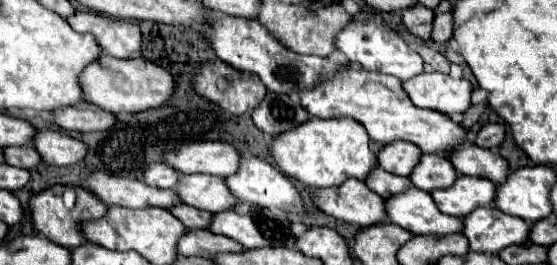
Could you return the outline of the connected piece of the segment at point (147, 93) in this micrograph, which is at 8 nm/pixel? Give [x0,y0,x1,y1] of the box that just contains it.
[80,54,176,114]

